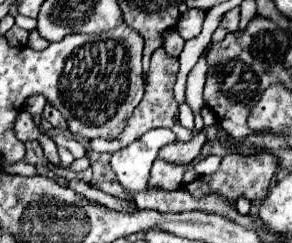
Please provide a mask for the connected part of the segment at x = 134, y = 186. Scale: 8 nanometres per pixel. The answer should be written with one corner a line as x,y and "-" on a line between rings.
153,128
139,140
111,154
111,168
127,192
159,190
149,186
149,172
159,148
177,140
169,128

